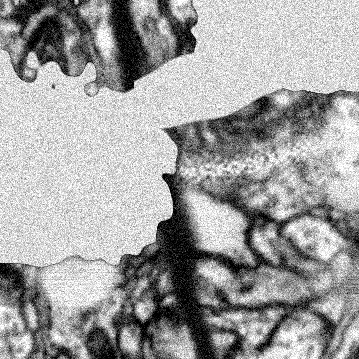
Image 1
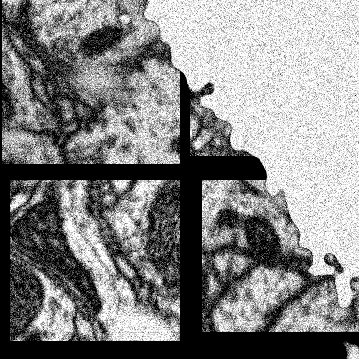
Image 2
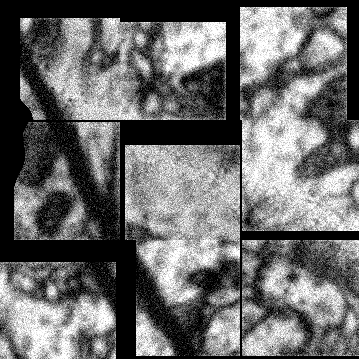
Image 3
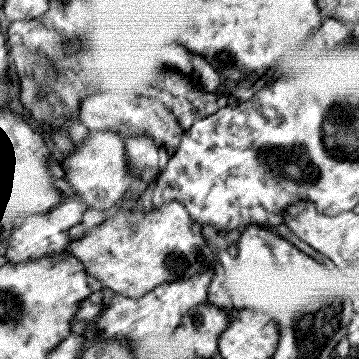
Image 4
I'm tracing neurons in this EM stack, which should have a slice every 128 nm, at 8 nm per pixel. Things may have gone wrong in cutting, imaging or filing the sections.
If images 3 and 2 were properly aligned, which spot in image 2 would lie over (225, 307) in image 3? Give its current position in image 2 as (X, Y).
(228, 276)

